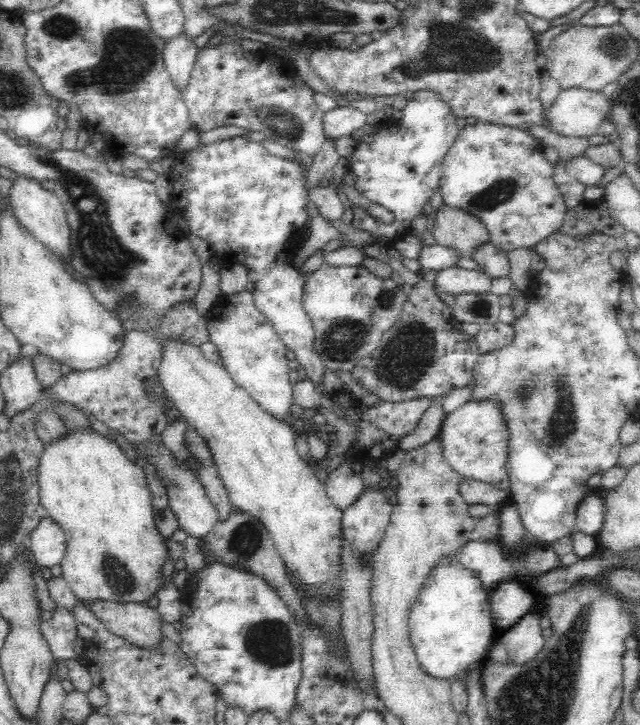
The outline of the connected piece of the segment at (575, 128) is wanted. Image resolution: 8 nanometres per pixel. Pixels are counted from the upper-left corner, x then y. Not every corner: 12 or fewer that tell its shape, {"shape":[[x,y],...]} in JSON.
{"shape":[[562,89],[549,127],[568,137],[597,134],[609,118],[602,91]]}

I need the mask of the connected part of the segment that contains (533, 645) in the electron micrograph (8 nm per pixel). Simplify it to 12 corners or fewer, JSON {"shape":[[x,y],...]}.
{"shape":[[540,613],[499,633],[508,662],[530,662],[542,650]]}

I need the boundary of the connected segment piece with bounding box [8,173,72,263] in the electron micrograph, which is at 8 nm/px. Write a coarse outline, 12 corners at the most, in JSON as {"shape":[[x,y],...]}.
{"shape":[[22,173],[9,206],[55,256],[72,260],[70,227],[56,192]]}

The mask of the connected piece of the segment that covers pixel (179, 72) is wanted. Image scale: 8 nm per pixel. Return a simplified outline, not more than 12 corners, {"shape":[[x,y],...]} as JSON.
{"shape":[[185,33],[166,40],[163,61],[180,92],[199,49]]}

